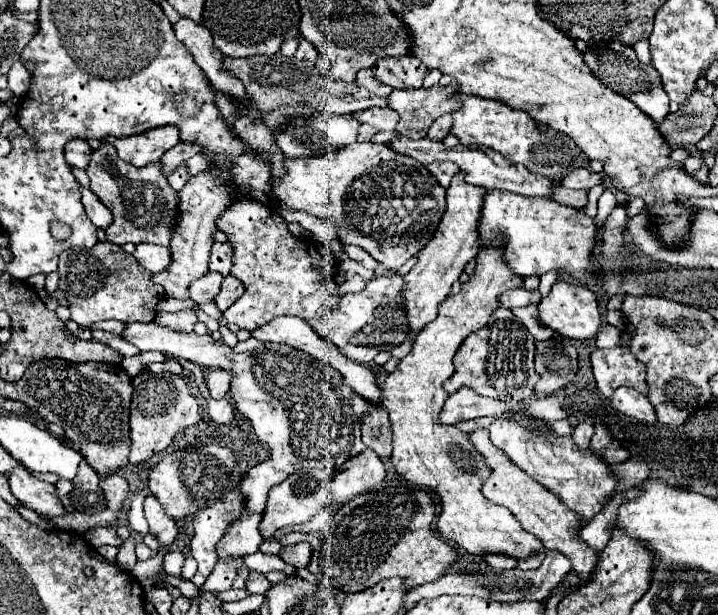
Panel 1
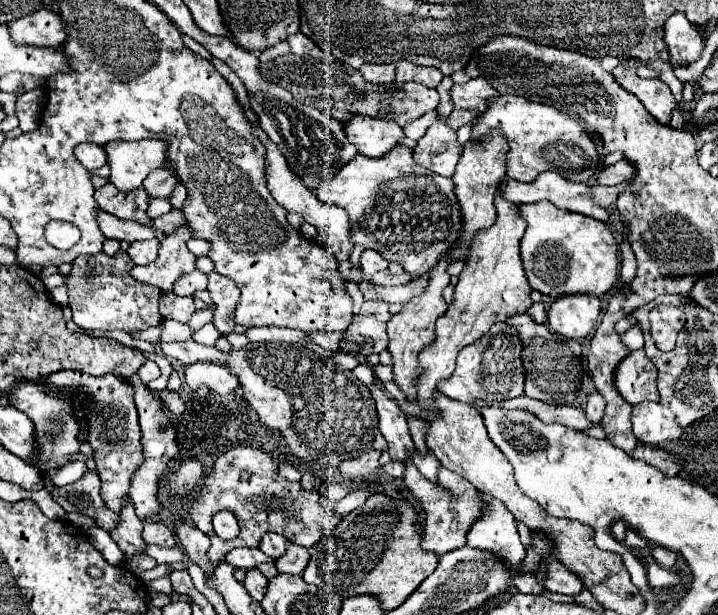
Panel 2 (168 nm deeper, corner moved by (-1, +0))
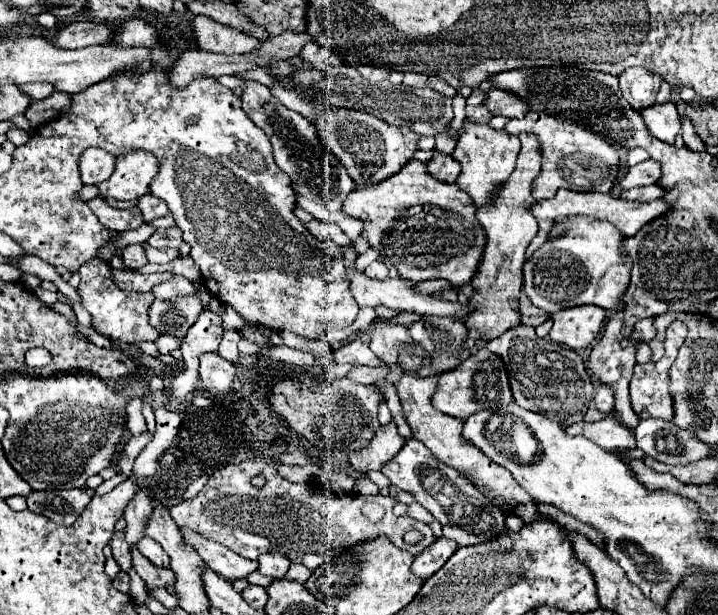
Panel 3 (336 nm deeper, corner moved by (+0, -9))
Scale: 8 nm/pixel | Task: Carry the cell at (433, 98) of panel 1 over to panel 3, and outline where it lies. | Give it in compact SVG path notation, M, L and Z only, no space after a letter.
M491 89L487 91L485 103L483 103L491 113L495 115L505 115L505 117L523 117L529 109L523 101L519 101L519 97L515 97L509 91L501 91L501 89Z

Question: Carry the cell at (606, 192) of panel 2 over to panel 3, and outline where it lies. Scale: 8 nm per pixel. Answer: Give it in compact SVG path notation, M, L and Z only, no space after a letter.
M649 185L649 187L635 187L629 191L621 191L621 199L629 199L629 201L653 201L663 197L663 189L659 185Z

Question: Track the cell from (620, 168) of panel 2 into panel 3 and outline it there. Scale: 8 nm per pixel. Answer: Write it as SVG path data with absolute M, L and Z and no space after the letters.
M649 159L649 161L643 161L643 163L629 167L625 177L619 181L619 185L621 185L621 189L631 189L631 187L639 187L639 185L651 185L659 177L661 177L659 163Z

